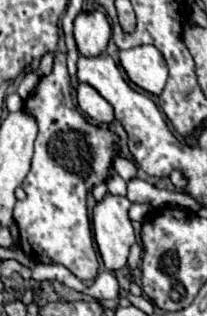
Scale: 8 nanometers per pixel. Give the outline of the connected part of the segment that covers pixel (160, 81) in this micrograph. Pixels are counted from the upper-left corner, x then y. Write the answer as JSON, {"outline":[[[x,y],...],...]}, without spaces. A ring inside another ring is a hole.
{"outline":[[[136,46],[120,52],[120,64],[136,86],[150,94],[160,94],[168,80],[164,56],[154,46]]]}

